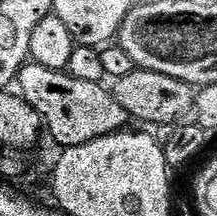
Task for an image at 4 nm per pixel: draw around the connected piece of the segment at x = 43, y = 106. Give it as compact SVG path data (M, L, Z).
M28 62L17 76L17 91L43 119L46 134L59 142L60 148L85 145L85 141L95 141L114 131L122 131L128 126L129 116L112 97L103 83L77 81L77 77L66 71L50 71L45 65Z

